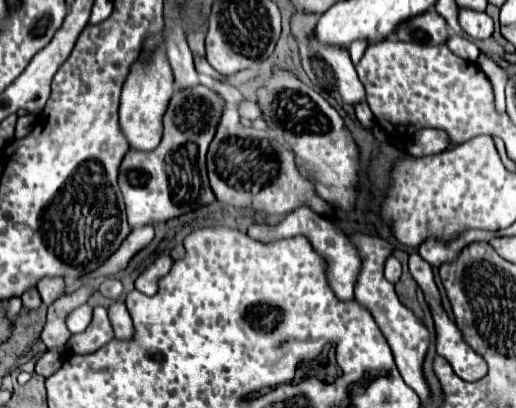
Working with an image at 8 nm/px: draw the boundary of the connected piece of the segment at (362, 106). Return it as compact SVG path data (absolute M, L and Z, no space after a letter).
M360 102L360 104L356 104L354 108L356 108L356 116L358 116L358 120L360 120L364 126L372 126L374 116L372 116L368 104L366 104L366 102Z

